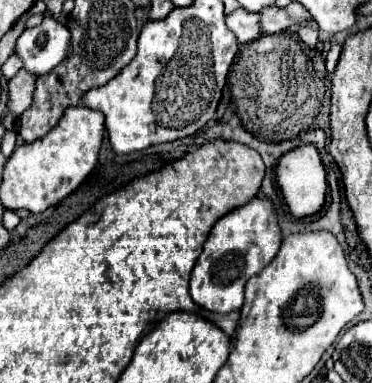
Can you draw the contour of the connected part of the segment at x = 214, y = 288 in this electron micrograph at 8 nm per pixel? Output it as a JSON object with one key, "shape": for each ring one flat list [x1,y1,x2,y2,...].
{"shape":[[262,194,252,198,246,206,232,210,230,214,220,218,208,234,204,250,192,270,192,300,198,306,218,314,230,314,234,310,240,310,248,278,260,274,262,268,276,256,276,252,280,250,280,240,282,236,276,222,274,206]]}

